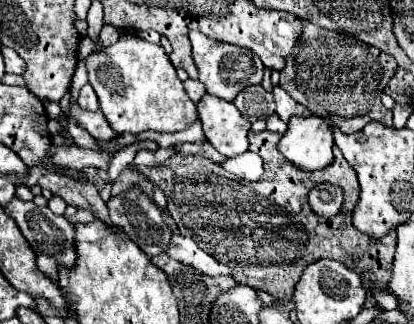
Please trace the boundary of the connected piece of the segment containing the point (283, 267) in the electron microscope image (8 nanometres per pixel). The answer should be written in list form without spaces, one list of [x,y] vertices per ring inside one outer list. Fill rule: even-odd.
[[[263,130],[249,132],[249,150],[263,158],[263,176],[257,182],[233,180],[233,174],[221,170],[219,164],[203,156],[175,154],[161,166],[137,166],[133,168],[143,174],[149,182],[159,186],[169,204],[169,214],[177,222],[183,236],[195,238],[195,242],[211,254],[217,262],[231,268],[231,276],[239,284],[259,288],[281,300],[291,300],[293,286],[301,278],[303,270],[317,260],[333,258],[343,262],[349,270],[361,276],[367,290],[363,308],[377,306],[371,288],[387,290],[391,278],[391,262],[395,256],[395,230],[391,234],[371,242],[367,234],[355,230],[351,222],[351,210],[359,202],[359,182],[355,170],[343,158],[341,150],[335,148],[335,160],[331,166],[315,172],[299,170],[291,166],[277,147],[282,135]],[[331,182],[343,188],[343,208],[333,218],[321,218],[311,214],[307,194],[317,184]]]

